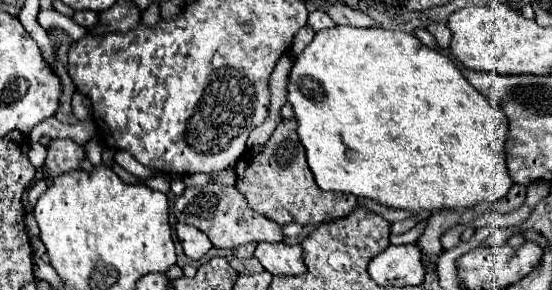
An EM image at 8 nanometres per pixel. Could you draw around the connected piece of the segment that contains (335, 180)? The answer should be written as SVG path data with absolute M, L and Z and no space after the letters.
M338 25L338 27L316 33L314 41L294 61L290 83L288 83L288 101L294 107L294 117L298 121L298 135L306 149L308 165L314 173L318 187L324 191L352 193L362 199L372 199L390 209L404 209L410 213L420 213L420 211L434 213L442 209L464 211L464 209L474 207L480 201L494 203L502 199L510 189L510 173L506 167L506 151L504 151L504 143L508 137L506 115L502 113L502 109L490 105L490 101L486 101L486 97L482 97L482 93L478 93L466 81L462 71L456 67L456 63L452 63L448 55L442 55L430 47L424 47L410 33L382 29L382 27L356 29L356 27L346 27L346 25Z

